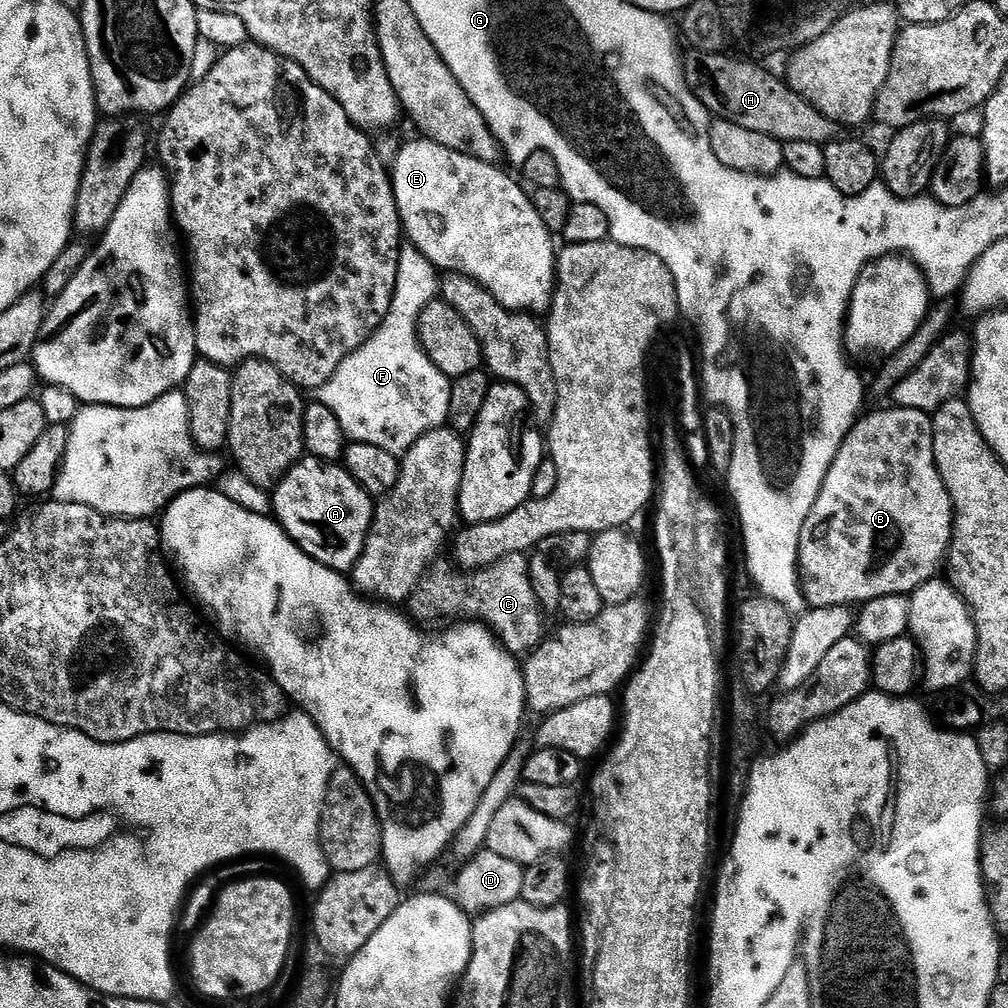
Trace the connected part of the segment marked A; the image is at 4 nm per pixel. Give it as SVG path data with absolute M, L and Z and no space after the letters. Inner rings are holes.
M308 454L296 461L275 485L272 496L274 519L308 556L335 572L351 573L366 546L372 528L373 497L347 468L325 463Z

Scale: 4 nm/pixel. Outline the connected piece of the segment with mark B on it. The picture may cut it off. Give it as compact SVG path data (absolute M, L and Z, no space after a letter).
M884 406L881 412L872 412L861 415L853 424L851 432L836 451L832 463L828 465L828 473L824 479L822 490L812 507L812 513L806 518L802 538L800 539L800 562L798 571L802 577L802 591L805 601L812 608L839 608L841 606L860 606L865 602L882 598L884 595L911 594L918 586L927 580L933 579L936 572L941 571L948 555L948 545L952 542L952 522L954 509L952 499L938 474L938 466L934 462L934 430L932 429L932 416L927 412L910 410L899 406Z

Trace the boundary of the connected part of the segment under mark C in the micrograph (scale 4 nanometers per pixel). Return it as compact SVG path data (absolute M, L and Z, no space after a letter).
M511 552L509 556L502 557L498 562L491 564L489 568L481 568L472 572L476 580L480 580L480 603L482 603L480 612L484 612L480 620L488 616L483 623L492 629L496 639L513 654L531 653L546 636L543 620L545 617L542 615L540 604L536 601L534 589L528 577L528 563L529 557L525 553Z

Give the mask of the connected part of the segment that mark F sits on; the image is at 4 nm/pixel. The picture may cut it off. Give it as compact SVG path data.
M401 247L398 262L396 289L390 302L390 310L379 328L369 336L365 344L354 350L334 370L334 374L314 396L335 414L345 437L357 444L373 444L387 452L403 454L416 440L428 431L443 428L449 423L450 400L453 381L440 373L424 353L418 337L418 323L422 310L438 296L438 269L417 248Z

